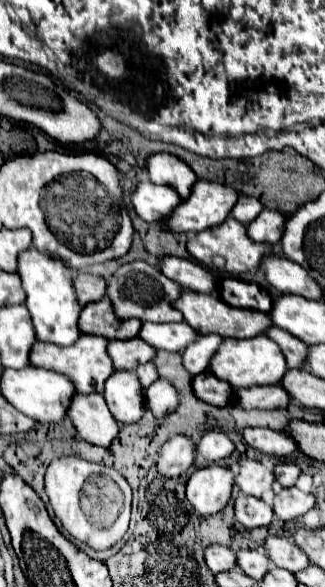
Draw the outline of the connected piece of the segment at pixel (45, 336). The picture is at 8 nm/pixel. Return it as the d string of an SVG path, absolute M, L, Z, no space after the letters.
M27 249L19 255L19 269L17 273L21 275L23 289L27 293L27 309L31 311L33 323L35 323L35 333L39 335L39 341L55 343L55 345L71 345L81 337L79 329L79 313L81 305L75 295L73 287L73 277L69 275L69 269L63 261L53 259L47 253L41 253L37 249Z

